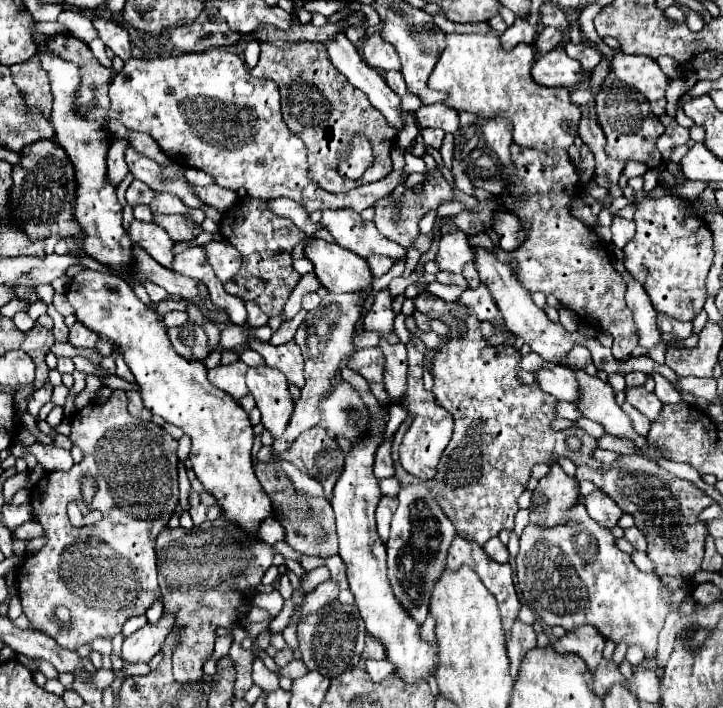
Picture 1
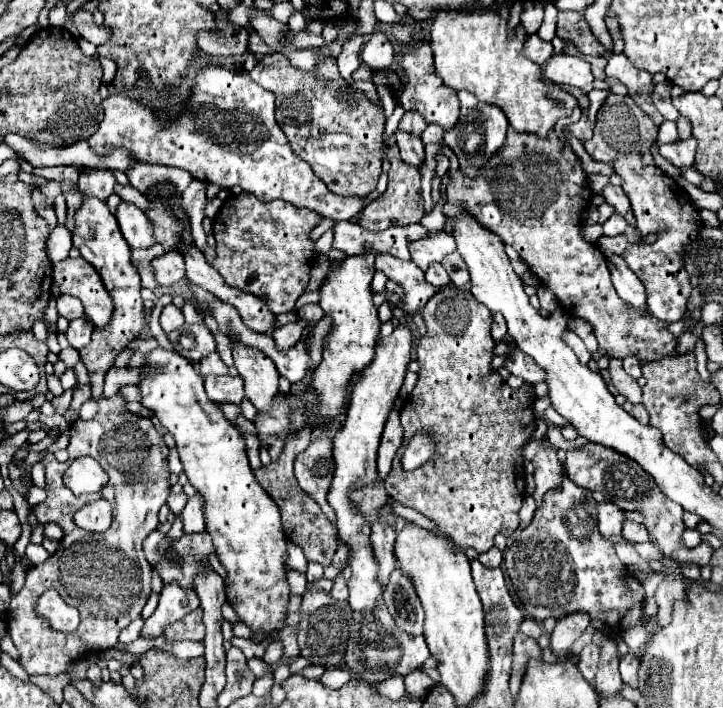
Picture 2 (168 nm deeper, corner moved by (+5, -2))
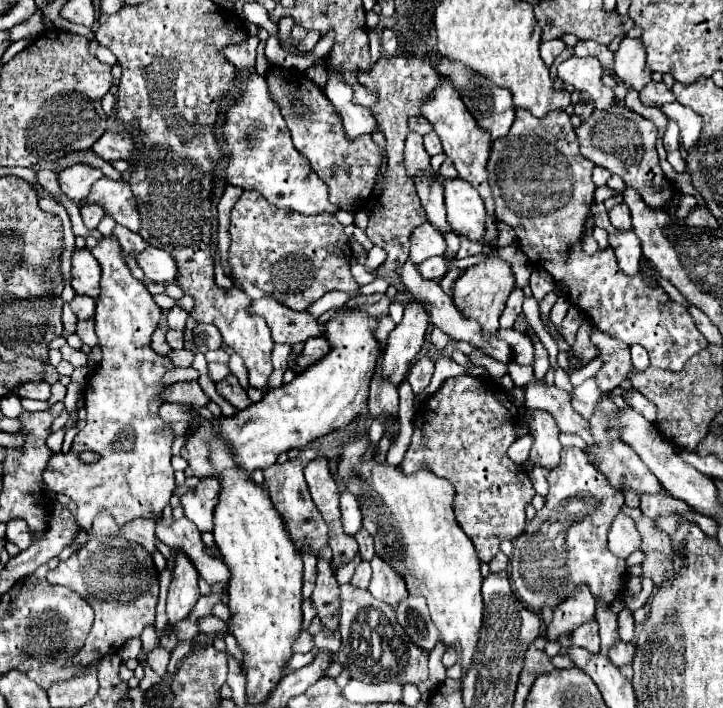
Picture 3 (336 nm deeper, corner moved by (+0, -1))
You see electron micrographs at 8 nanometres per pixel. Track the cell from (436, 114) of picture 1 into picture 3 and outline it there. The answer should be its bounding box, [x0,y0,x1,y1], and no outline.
[424,132,442,156]

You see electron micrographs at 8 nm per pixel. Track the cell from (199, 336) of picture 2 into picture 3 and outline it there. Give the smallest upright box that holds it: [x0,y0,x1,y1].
[184,324,222,354]

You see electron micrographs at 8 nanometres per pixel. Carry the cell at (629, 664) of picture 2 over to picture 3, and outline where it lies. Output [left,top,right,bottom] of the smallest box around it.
[610,640,634,666]

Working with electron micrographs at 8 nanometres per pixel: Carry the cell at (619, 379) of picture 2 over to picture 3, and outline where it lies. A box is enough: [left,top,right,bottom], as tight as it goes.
[590,328,634,392]

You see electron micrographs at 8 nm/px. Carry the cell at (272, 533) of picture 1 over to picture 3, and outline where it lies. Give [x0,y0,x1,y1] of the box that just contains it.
[302,554,316,582]

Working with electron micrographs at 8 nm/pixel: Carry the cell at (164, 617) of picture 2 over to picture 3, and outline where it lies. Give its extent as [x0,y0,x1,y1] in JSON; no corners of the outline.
[166,548,200,624]

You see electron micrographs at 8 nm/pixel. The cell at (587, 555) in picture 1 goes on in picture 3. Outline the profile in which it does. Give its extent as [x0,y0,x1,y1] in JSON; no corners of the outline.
[510,448,626,610]

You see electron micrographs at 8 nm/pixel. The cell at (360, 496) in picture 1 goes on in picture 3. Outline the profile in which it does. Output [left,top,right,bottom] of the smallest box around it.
[382,300,430,386]

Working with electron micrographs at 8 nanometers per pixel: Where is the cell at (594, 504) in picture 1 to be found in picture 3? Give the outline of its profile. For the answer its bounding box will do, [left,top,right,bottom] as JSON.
[608,514,642,560]

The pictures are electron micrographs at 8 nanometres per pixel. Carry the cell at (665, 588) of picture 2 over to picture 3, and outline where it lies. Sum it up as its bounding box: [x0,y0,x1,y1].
[636,516,672,586]

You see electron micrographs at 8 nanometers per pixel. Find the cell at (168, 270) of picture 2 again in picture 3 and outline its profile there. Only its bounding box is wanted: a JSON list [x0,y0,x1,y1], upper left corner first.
[136,246,176,284]

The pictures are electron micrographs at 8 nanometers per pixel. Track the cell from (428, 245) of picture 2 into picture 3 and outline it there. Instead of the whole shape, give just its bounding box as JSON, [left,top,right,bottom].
[410,222,446,264]

